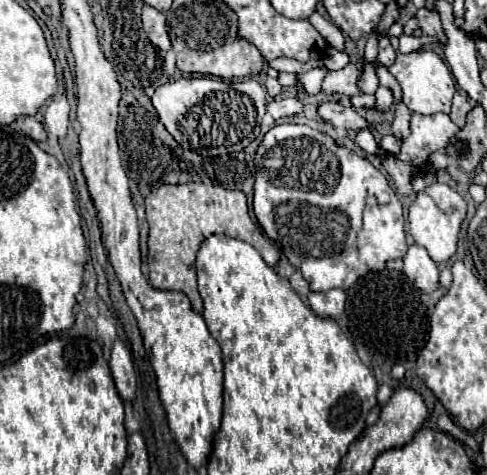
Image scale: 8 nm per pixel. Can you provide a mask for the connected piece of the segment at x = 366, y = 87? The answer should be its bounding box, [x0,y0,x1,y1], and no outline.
[359,58,379,94]

